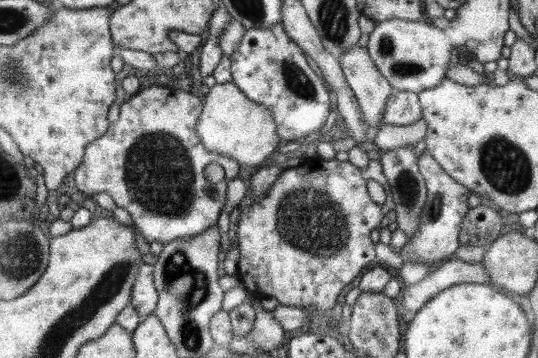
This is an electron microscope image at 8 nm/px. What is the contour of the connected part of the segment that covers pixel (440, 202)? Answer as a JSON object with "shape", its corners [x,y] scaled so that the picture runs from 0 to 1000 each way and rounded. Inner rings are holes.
{"shape":[[[792,422],[777,439],[777,469],[796,528],[794,561],[783,587],[779,631],[775,631],[771,654],[747,690],[743,715],[751,735],[757,729],[779,735],[783,729],[786,740],[810,740],[840,721],[849,693],[857,690],[853,648],[857,645],[857,620],[864,609],[864,592],[872,587],[868,561],[877,534],[835,492]]]}

